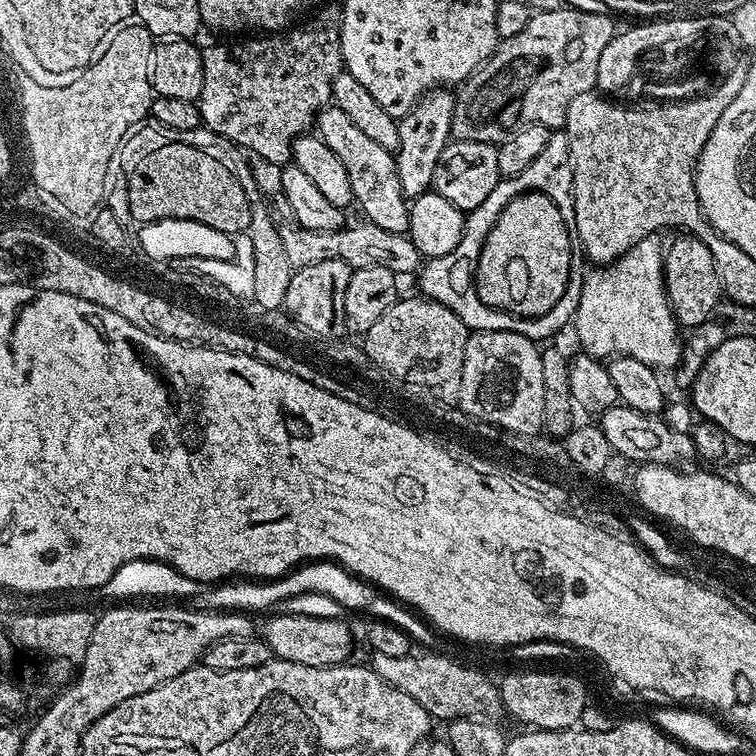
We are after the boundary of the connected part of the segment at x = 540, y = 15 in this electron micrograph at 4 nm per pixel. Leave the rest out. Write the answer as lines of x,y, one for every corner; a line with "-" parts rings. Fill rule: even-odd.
569,6
536,12
526,30
514,34
514,38
500,40
490,59
459,85
455,93
451,139
496,144
505,133
517,126
541,124
549,130
563,129
570,102
574,102
578,94
586,94
596,88
598,57
602,55
606,42
610,42
610,38
618,31
611,19
613,17
608,14
588,13

